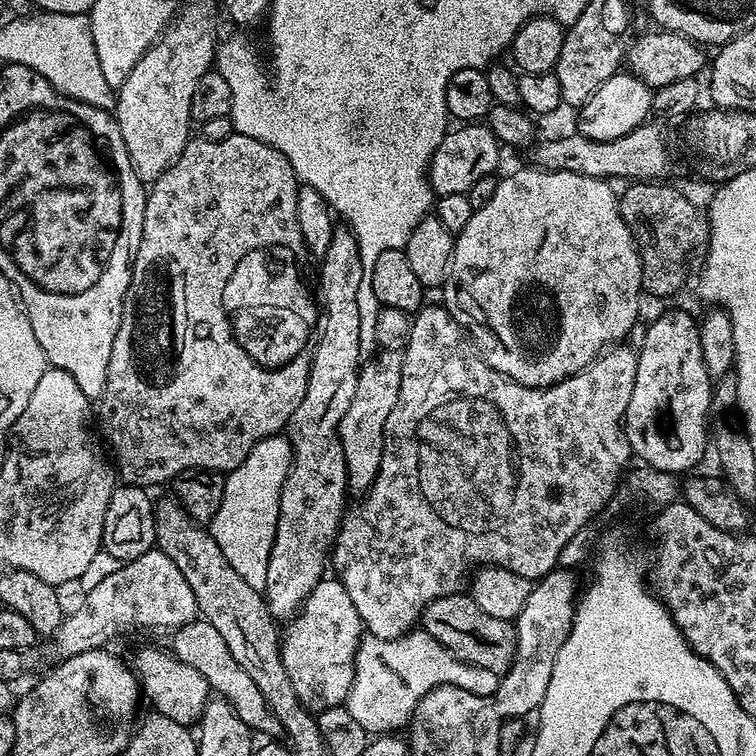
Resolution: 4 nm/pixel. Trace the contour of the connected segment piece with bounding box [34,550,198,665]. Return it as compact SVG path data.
M153 550L133 560L123 561L113 572L108 572L92 592L84 596L77 612L69 611L54 636L41 643L34 655L42 663L69 660L95 648L104 648L107 640L119 628L168 628L175 630L197 619L198 609L190 582L182 578L182 570L166 558L166 554Z

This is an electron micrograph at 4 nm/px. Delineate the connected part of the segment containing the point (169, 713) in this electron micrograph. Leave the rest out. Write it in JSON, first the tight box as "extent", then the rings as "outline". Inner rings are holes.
{"extent":[130,648,210,726],"outline":[[[140,648],[130,659],[130,667],[136,673],[137,680],[146,700],[153,704],[155,711],[161,716],[170,718],[185,726],[192,726],[199,721],[204,706],[210,699],[210,689],[206,678],[194,670],[194,666],[186,666],[171,651],[160,648]]]}

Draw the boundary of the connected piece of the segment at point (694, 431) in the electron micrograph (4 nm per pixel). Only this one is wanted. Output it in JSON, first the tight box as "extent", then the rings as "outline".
{"extent":[624,312,714,474],"outline":[[[664,312],[644,332],[644,341],[636,353],[638,374],[634,378],[634,394],[624,415],[624,433],[633,453],[645,465],[659,471],[675,474],[687,473],[704,456],[704,447],[710,444],[707,410],[713,394],[714,380],[708,376],[702,358],[702,342],[697,317],[688,312]]]}

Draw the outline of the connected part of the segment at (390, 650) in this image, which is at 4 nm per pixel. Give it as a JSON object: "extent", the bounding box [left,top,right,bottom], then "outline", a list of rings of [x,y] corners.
{"extent":[346,630,500,734],"outline":[[[413,630],[393,640],[365,635],[356,651],[354,682],[350,686],[346,706],[350,710],[351,716],[362,725],[362,730],[366,730],[370,734],[392,734],[397,730],[407,729],[421,698],[430,694],[438,686],[449,684],[466,690],[470,694],[490,698],[498,690],[500,679],[499,675],[491,673],[490,670],[454,658],[450,654],[450,650],[446,650],[446,646],[442,646],[442,642],[430,638],[430,634],[423,630]]]}

